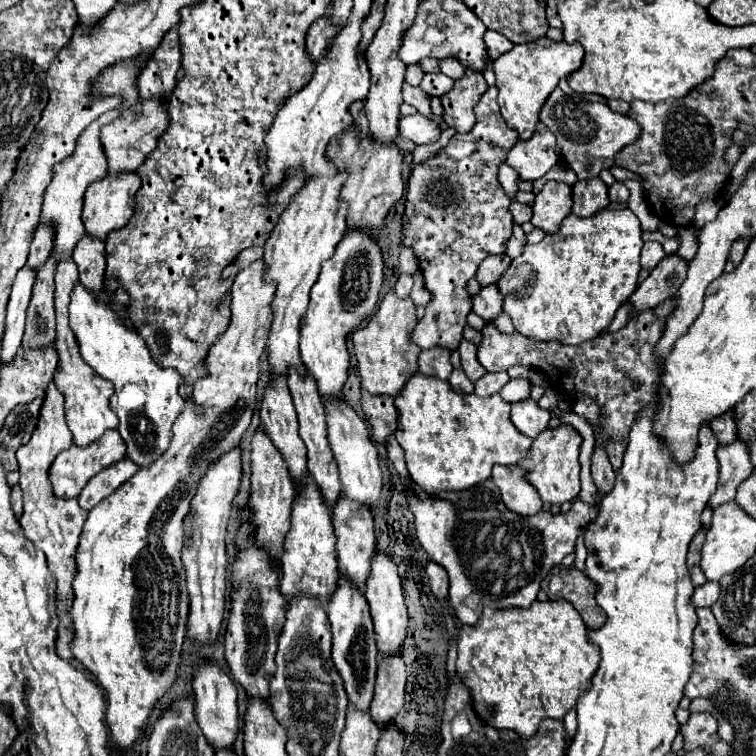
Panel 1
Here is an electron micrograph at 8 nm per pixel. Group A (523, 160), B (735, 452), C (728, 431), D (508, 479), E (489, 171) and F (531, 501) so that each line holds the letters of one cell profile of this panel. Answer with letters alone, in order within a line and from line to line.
A
B
C
D F
E

